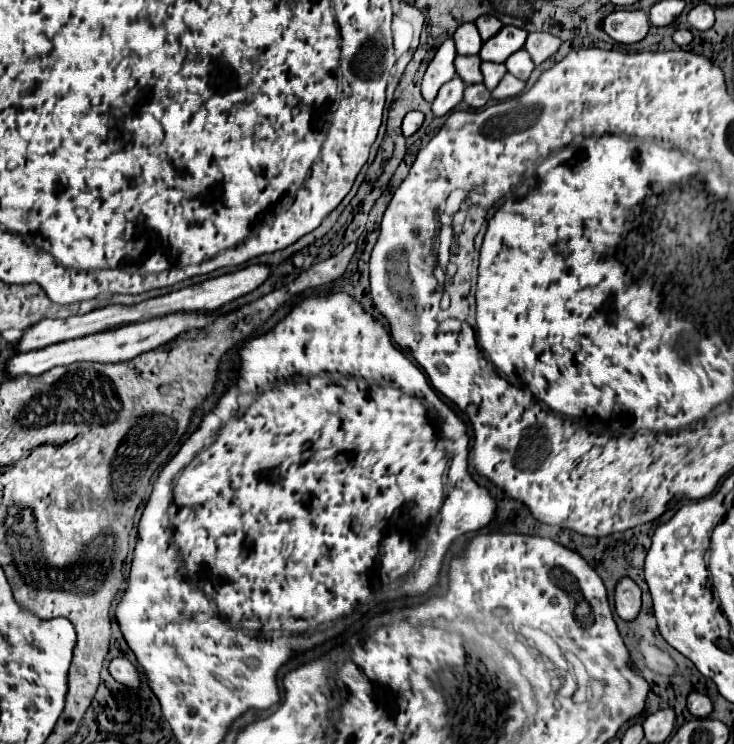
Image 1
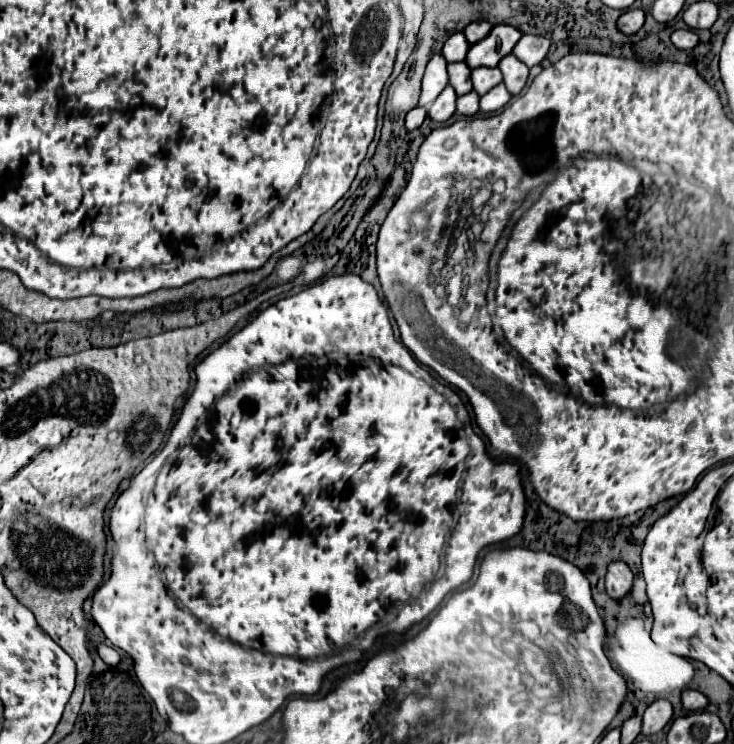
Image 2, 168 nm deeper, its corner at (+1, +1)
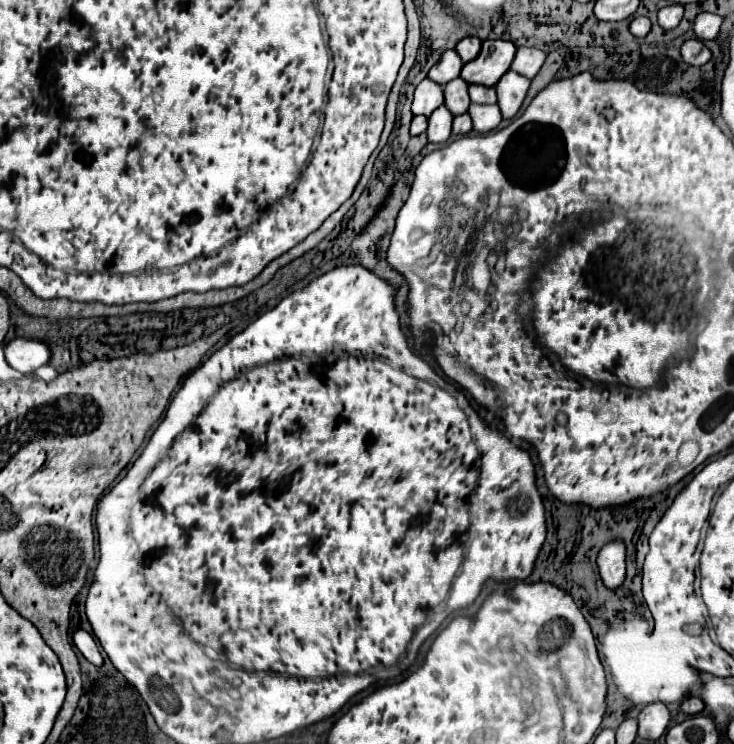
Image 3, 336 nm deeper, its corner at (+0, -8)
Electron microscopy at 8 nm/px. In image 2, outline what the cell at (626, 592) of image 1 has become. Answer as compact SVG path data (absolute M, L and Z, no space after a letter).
M613 562L605 576L605 586L613 600L623 600L633 588L633 572L625 562Z

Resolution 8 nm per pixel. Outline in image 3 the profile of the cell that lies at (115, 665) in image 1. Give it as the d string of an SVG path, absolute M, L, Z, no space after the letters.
M76 629L76 631L72 633L72 641L74 641L74 645L78 647L78 651L80 651L92 665L96 665L96 667L102 665L104 659L102 659L102 655L100 655L100 651L98 651L98 645L96 645L94 637L92 637L88 631Z

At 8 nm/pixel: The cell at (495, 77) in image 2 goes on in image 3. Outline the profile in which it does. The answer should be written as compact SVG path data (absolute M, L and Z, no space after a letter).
M470 85L468 91L470 91L470 99L472 99L472 103L482 103L482 105L496 103L496 91L494 91L494 87Z

